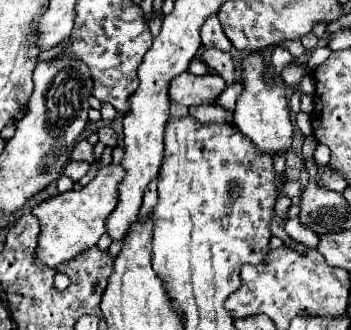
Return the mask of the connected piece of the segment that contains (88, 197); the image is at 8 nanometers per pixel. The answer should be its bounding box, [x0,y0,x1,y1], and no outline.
[32,165,122,267]

